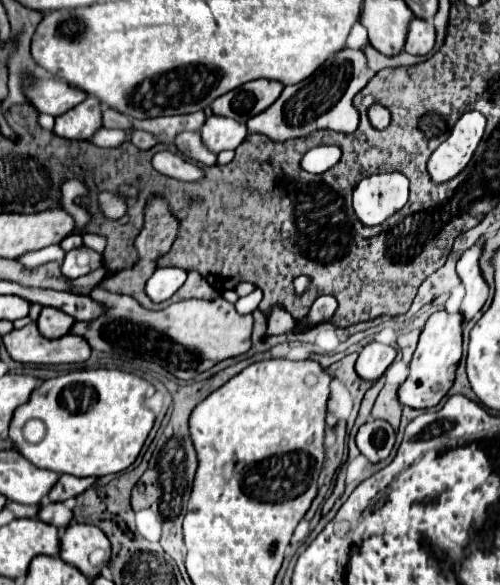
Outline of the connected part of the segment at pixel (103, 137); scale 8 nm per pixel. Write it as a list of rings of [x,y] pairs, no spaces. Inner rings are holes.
[[[99,129],[99,133],[95,133],[95,137],[91,137],[91,143],[95,143],[97,147],[117,147],[125,141],[125,133],[121,129]]]

